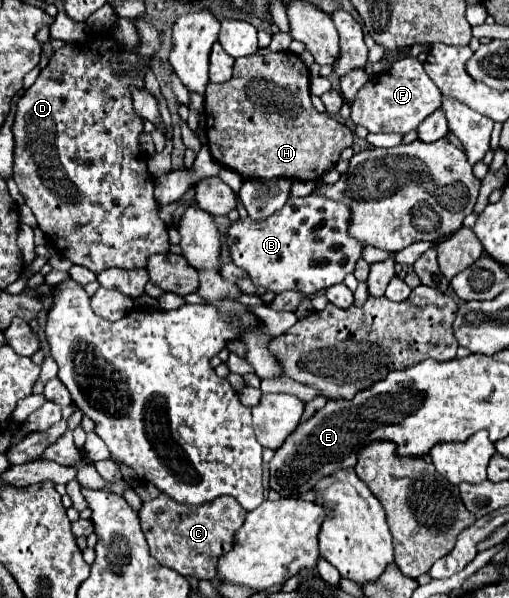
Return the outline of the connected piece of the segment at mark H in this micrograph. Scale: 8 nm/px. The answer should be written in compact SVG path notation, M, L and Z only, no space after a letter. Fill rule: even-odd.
M281 51L281 53L269 53L269 55L249 55L243 59L235 59L235 67L233 67L233 77L227 83L209 83L207 91L205 91L205 117L207 117L207 145L209 151L213 155L213 159L233 171L237 171L243 179L277 179L277 177L285 177L285 179L299 179L299 181L317 181L325 171L333 169L335 163L339 161L339 155L345 147L353 147L353 137L355 133L335 121L333 117L329 117L327 113L319 113L309 99L309 69L307 65L299 59L299 55L291 53L291 51Z

